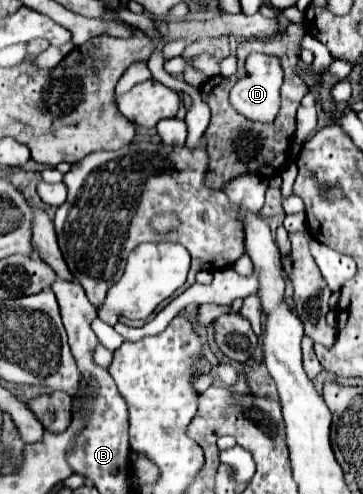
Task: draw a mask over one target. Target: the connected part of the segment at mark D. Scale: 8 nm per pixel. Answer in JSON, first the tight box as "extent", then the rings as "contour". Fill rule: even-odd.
{"extent":[231,52,283,122],"contour":[[[251,52],[245,62],[245,76],[231,88],[231,106],[245,118],[253,122],[273,122],[279,112],[279,90],[283,84],[283,68],[277,56]]]}

